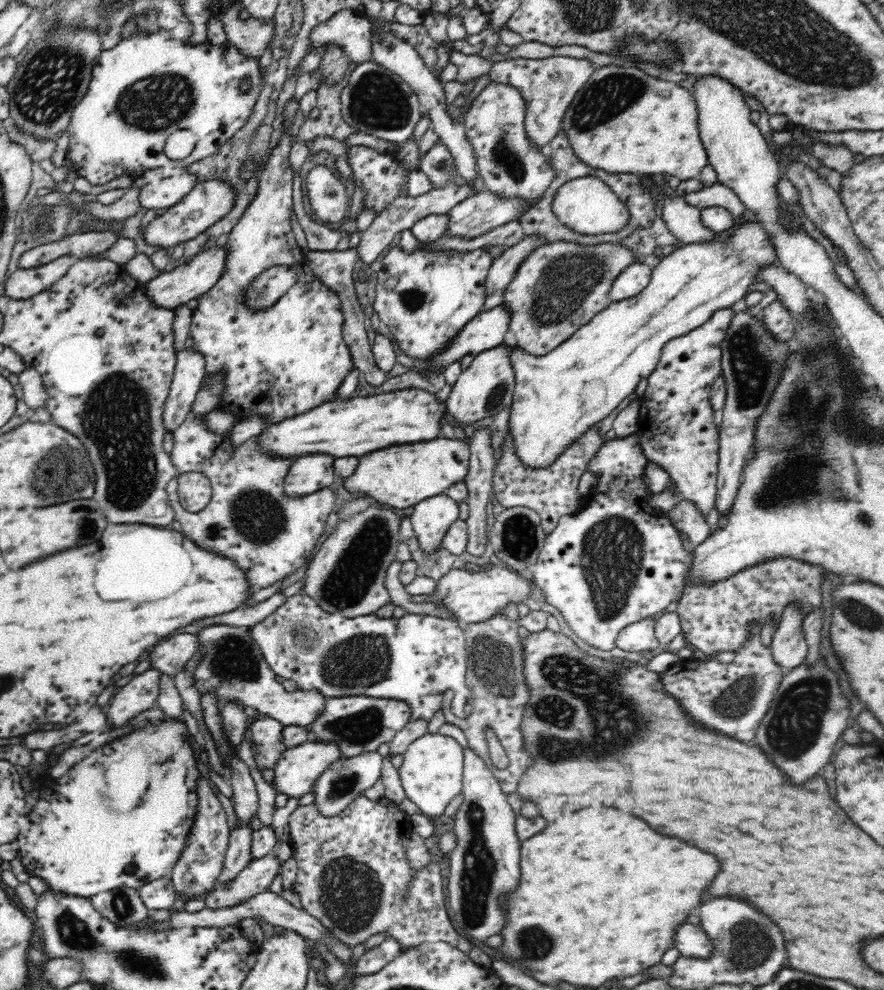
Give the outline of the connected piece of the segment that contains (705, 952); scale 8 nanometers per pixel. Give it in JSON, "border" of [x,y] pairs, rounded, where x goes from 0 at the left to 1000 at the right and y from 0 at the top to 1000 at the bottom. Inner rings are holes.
{"border":[[[771,933],[764,940],[761,958],[770,967],[799,969],[803,967],[807,957],[798,940],[786,933]]]}

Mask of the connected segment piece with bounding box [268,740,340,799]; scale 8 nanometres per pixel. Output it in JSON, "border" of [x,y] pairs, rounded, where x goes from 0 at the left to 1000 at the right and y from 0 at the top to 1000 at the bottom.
{"border":[[[346,751],[329,757],[321,757],[308,774],[309,786],[303,792],[311,802],[324,803],[326,806],[339,806],[351,800],[360,780],[369,778],[369,772],[382,768],[385,761],[378,751]]]}

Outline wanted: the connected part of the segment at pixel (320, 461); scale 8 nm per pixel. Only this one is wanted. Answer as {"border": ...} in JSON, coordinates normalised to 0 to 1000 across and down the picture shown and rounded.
{"border":[[[369,459],[336,463],[321,483],[321,500],[335,503],[365,498],[378,488],[378,465]]]}

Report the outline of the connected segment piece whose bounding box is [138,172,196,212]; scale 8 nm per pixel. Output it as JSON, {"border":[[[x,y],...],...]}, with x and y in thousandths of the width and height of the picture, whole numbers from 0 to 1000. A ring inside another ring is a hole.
{"border":[[[190,174],[186,177],[186,182],[176,182],[165,186],[158,196],[156,196],[156,204],[162,213],[169,210],[192,210],[199,204],[213,196],[217,189],[222,186],[222,179],[213,178],[213,175],[206,178],[197,178],[190,180]]]}

